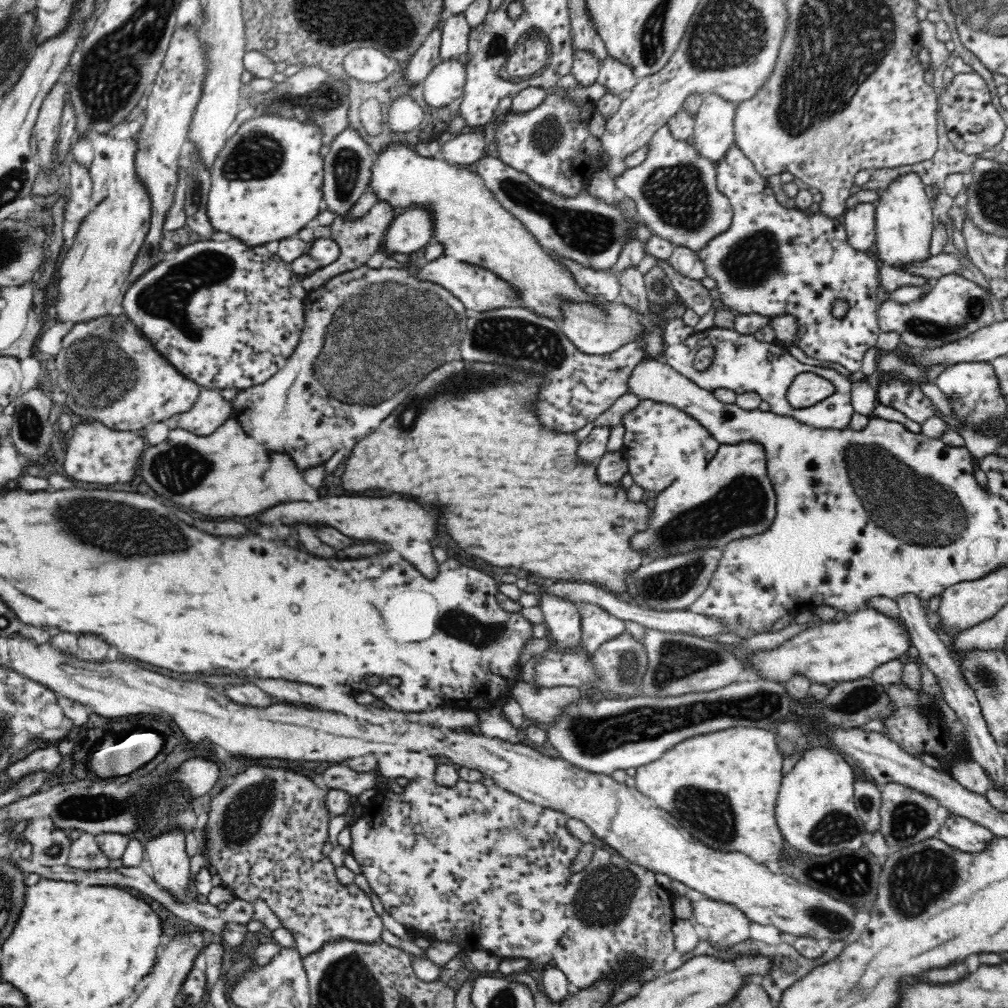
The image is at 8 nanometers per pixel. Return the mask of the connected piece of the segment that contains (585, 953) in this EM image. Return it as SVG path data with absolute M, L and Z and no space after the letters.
M595 848L590 864L580 872L573 873L564 891L566 900L566 922L559 921L560 912L554 914L558 922L560 936L556 940L558 952L552 965L558 967L567 976L568 983L579 990L590 988L598 981L606 981L612 987L628 984L644 984L658 977L662 972L666 958L674 950L672 926L675 921L672 905L674 898L664 887L656 884L652 871L644 869L622 857L620 853L610 854L602 848Z

